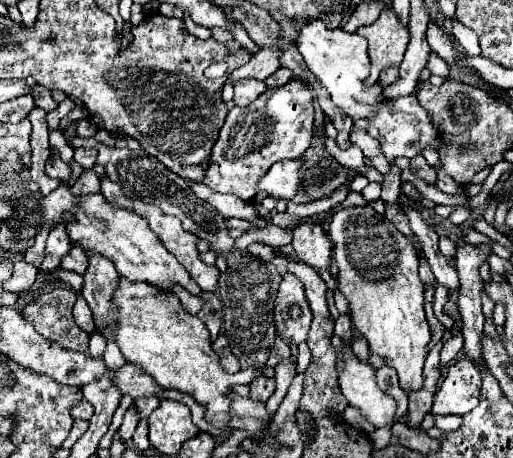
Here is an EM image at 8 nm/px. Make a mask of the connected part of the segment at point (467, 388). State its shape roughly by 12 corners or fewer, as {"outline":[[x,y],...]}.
{"outline":[[460,355],[432,415],[464,415],[480,401],[480,365]]}

